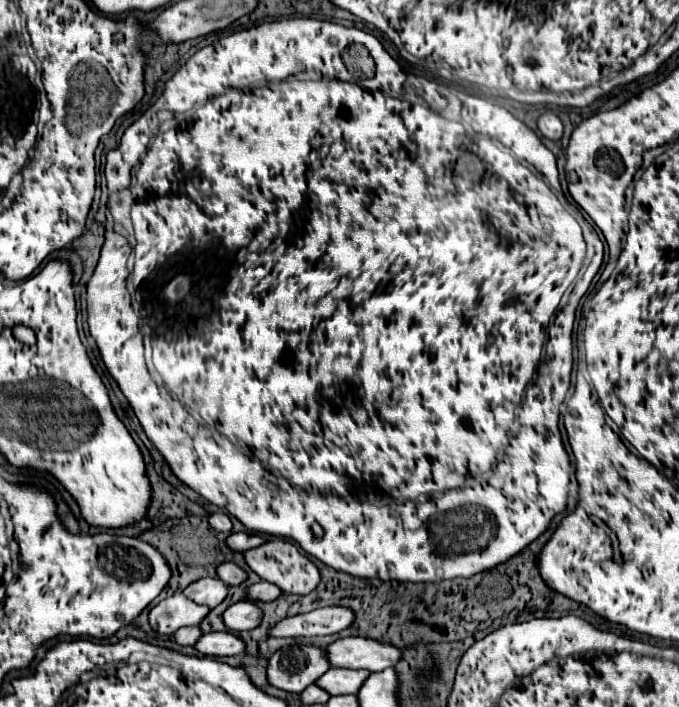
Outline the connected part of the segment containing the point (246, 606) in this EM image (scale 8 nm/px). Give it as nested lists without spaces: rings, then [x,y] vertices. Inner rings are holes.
[[[238,601],[224,613],[224,623],[230,631],[256,629],[262,623],[262,609],[254,601]]]

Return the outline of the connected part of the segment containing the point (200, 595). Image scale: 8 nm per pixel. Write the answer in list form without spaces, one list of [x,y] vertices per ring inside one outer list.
[[[204,577],[204,579],[198,579],[194,581],[192,585],[188,585],[186,591],[182,591],[188,599],[200,603],[200,605],[208,605],[210,609],[214,609],[216,605],[220,605],[226,595],[228,595],[228,587],[218,579],[210,579],[210,577]]]

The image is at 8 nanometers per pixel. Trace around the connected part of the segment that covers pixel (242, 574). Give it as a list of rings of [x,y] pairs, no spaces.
[[[222,563],[218,567],[218,577],[226,583],[226,585],[240,585],[248,579],[248,573],[244,569],[240,569],[236,563]]]

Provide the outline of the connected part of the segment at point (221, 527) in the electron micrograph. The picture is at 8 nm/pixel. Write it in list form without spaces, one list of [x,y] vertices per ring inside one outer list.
[[[226,513],[210,515],[210,525],[212,525],[212,529],[216,529],[220,533],[232,533],[232,521]]]

